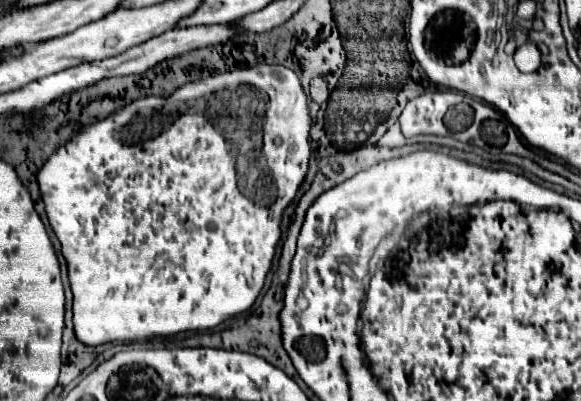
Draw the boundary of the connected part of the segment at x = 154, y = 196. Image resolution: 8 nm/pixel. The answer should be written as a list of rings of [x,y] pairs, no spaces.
[[[259,63],[251,68],[237,68],[235,72],[225,72],[221,76],[206,77],[201,82],[191,82],[191,84],[185,84],[181,88],[177,88],[169,98],[155,98],[155,96],[149,96],[149,98],[143,98],[143,100],[137,100],[133,104],[129,104],[127,108],[119,110],[117,114],[97,122],[97,124],[91,124],[87,128],[81,130],[81,134],[77,134],[73,140],[69,140],[65,146],[61,146],[47,162],[45,166],[37,172],[37,182],[39,182],[39,188],[41,188],[41,198],[45,202],[45,210],[47,210],[47,216],[49,216],[49,224],[55,232],[55,236],[59,238],[61,242],[61,254],[65,256],[67,260],[67,270],[69,270],[69,284],[71,284],[71,292],[73,292],[73,324],[75,324],[75,334],[77,338],[87,344],[87,346],[99,346],[103,342],[109,342],[109,340],[137,340],[137,338],[151,338],[151,336],[171,336],[171,334],[177,334],[177,332],[201,332],[201,330],[209,330],[209,328],[215,328],[217,324],[221,324],[223,320],[239,314],[239,312],[245,312],[247,308],[251,308],[251,304],[255,302],[261,286],[263,286],[263,280],[265,280],[265,274],[269,272],[271,268],[271,258],[275,254],[275,246],[279,242],[279,236],[281,236],[281,230],[279,230],[279,222],[281,222],[281,208],[285,208],[297,194],[297,188],[299,184],[303,182],[303,176],[307,172],[307,166],[309,166],[309,156],[311,156],[311,146],[309,146],[309,126],[311,126],[311,118],[309,118],[309,108],[307,108],[307,98],[303,94],[303,88],[301,88],[301,82],[297,78],[297,74],[289,68],[285,68],[281,64],[264,64]]]

